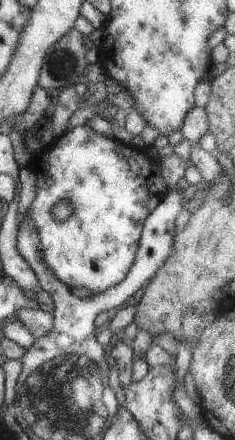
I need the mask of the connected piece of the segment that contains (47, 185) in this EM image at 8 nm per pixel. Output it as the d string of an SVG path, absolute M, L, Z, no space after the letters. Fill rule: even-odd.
M83 125L42 142L34 152L35 157L27 162L26 168L36 177L36 192L26 218L32 220L32 228L36 230L36 242L40 244L44 266L66 288L71 290L81 286L90 290L92 295L100 294L124 280L132 266L144 220L168 192L159 162L148 160L142 150L94 134L90 125ZM64 199L72 205L71 214L61 222L53 220L51 208Z

